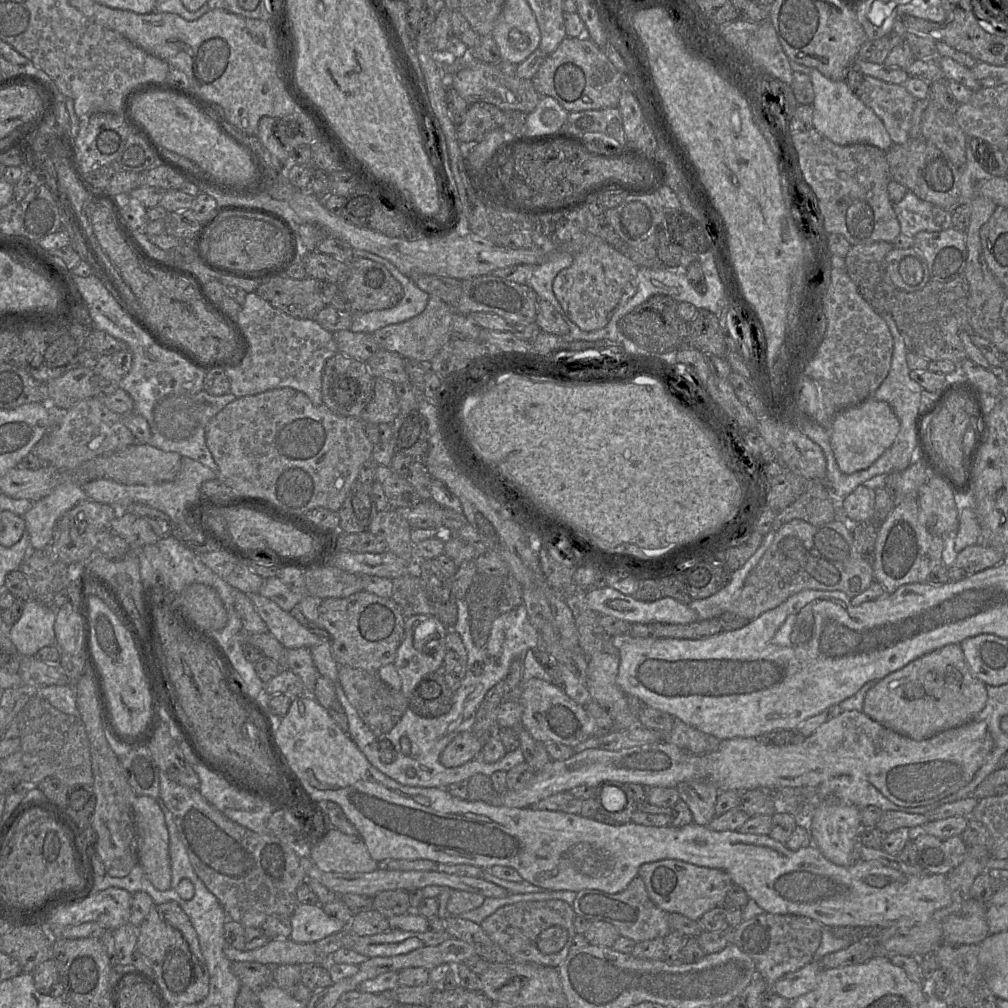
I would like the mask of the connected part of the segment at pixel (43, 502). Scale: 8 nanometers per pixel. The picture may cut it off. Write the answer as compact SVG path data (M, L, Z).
M63 480L49 494L32 502L23 515L25 530L34 549L52 543L56 522L69 509L88 499L82 485L73 480Z

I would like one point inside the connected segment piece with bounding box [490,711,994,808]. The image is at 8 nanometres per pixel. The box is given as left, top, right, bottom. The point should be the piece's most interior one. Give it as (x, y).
(909, 773)

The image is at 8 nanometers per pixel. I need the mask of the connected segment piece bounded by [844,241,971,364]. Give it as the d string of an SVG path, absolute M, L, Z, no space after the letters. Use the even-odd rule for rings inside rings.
M877 241L871 244L853 245L845 256L846 270L856 284L862 297L878 312L892 315L904 340L908 352L912 352L929 361L942 360L955 364L967 358L964 345L960 339L961 331L971 331L968 321L969 285L964 275L950 281L930 280L921 290L907 292L891 283L885 271L885 256L894 249L891 242Z

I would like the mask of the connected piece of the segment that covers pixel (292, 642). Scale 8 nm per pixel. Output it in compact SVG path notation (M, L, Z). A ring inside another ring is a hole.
M261 594L250 595L250 599L267 625L268 632L285 648L311 648L321 641L328 641L309 632L289 612L282 610L275 602Z

